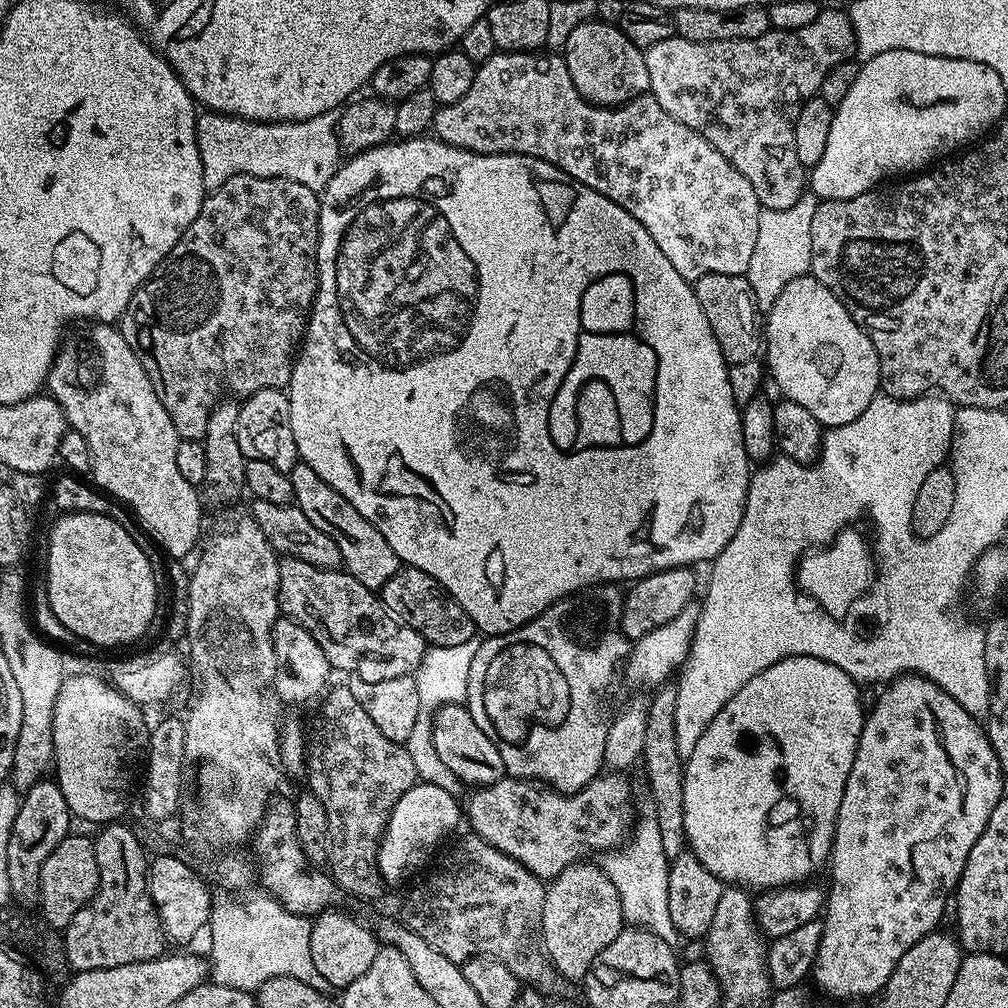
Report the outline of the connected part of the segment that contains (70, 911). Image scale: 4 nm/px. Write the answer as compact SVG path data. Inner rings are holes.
M68 835L58 846L54 846L54 854L46 858L46 866L40 871L39 911L43 920L57 930L67 928L74 914L92 903L100 885L98 874L98 858L93 837Z

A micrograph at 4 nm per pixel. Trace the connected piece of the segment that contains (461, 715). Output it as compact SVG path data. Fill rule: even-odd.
M447 704L434 713L432 741L434 750L438 750L438 758L446 762L446 770L454 773L460 779L461 785L483 786L505 779L504 763L502 754L498 754L498 746L494 746L490 738L486 738L486 734L478 727L478 722L474 722L464 704Z

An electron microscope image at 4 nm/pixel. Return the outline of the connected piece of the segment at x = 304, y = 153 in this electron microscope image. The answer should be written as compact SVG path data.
M201 111L196 118L196 141L202 158L205 189L222 186L235 176L290 178L302 182L317 194L323 193L342 163L340 135L336 133L336 112L318 114L309 120L243 120L225 112Z

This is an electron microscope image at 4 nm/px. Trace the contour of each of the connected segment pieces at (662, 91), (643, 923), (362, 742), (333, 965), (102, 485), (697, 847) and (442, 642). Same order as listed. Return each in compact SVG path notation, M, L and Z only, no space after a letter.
M827 7L820 11L818 18L814 18L814 22L810 22L810 26L802 26L802 30L786 30L785 32L769 30L766 34L762 34L762 38L723 40L722 42L690 42L686 38L674 35L666 38L666 42L654 42L654 46L643 49L646 71L650 74L648 92L656 99L658 106L662 106L662 110L666 110L670 118L678 118L682 126L690 126L690 130L702 134L702 138L706 138L706 142L710 142L710 146L714 146L714 150L718 150L718 154L722 154L722 158L726 158L726 162L730 162L730 166L734 166L734 170L738 170L738 174L742 174L742 178L746 178L746 182L754 186L754 194L758 194L761 209L770 212L786 210L794 206L794 202L798 202L800 196L805 195L806 170L798 162L798 153L794 151L794 122L798 122L798 114L804 103L819 93L826 74L830 74L834 66L838 66L855 52L856 35L847 11L840 9L839 12L836 8Z
M648 814L635 821L630 839L611 854L603 857L602 867L610 882L616 884L618 898L622 902L625 921L629 925L649 930L672 928L668 905L668 860L662 850L661 831L655 815Z
M329 687L319 704L317 728L306 744L306 777L307 787L326 806L330 875L343 891L372 900L386 888L378 870L380 839L398 798L418 783L414 762L405 745L390 742L374 726L351 687Z
M333 906L327 912L320 913L312 920L310 930L310 958L314 958L314 966L322 978L326 978L329 989L343 990L362 978L366 970L374 963L374 958L380 953L381 945L378 936L360 920L355 920L348 912L339 912L339 907Z
M92 322L77 328L80 328L77 332L69 331L61 339L48 371L46 392L59 402L71 431L86 438L86 446L90 446L92 455L90 476L93 476L91 479L95 487L131 511L133 508L137 518L145 524L141 525L151 533L157 545L169 557L188 556L192 551L195 553L201 543L200 523L204 520L204 508L196 493L199 492L197 485L186 482L178 470L178 446L181 439L174 430L174 422L170 422L170 414L166 414L166 406L162 406L158 394L154 394L154 386L142 362L134 350L130 350L119 327L108 322Z
M795 656L774 662L762 674L754 674L718 714L714 714L714 722L706 726L702 738L698 738L698 746L694 746L694 754L686 758L684 769L683 821L687 847L720 880L728 886L739 886L745 890L771 890L799 886L813 879L812 875L820 867L829 863L832 854L832 839L836 833L838 806L842 806L842 794L846 790L846 778L850 778L850 766L854 766L854 754L858 750L858 738L864 729L866 715L865 705L860 705L860 692L856 681L846 674L846 670L838 670L830 662L822 662L822 658Z
M401 567L386 586L378 589L378 595L395 620L410 626L410 630L418 630L431 647L458 646L477 635L478 629L470 614L458 606L456 599L437 580L422 570Z

